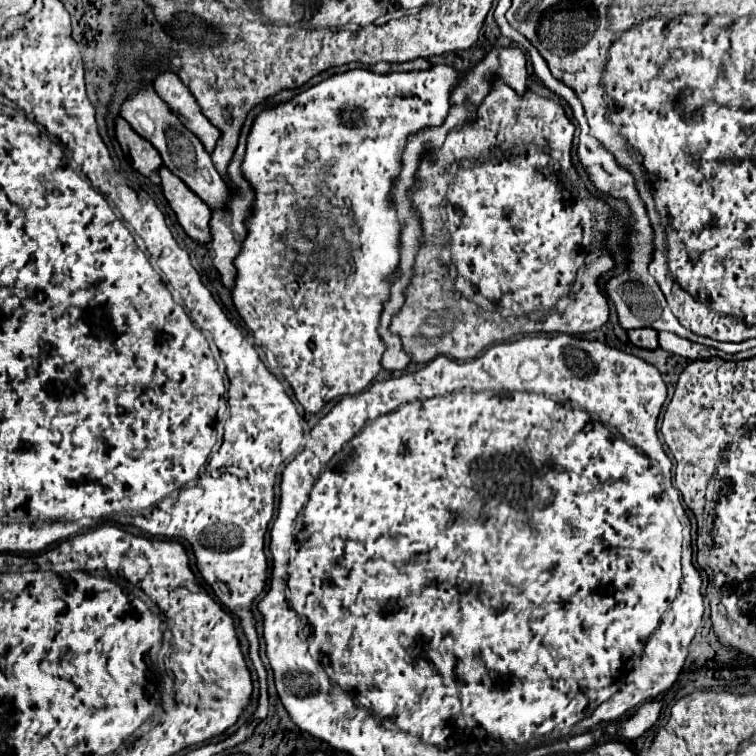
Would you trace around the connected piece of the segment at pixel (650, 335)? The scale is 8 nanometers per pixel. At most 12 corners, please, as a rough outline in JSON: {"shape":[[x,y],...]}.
{"shape":[[630,330],[630,342],[646,350],[658,348],[656,330]]}

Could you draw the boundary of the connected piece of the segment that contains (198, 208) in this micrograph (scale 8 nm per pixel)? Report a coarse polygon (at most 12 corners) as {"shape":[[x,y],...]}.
{"shape":[[160,168],[162,192],[178,224],[198,244],[210,242],[210,208]]}

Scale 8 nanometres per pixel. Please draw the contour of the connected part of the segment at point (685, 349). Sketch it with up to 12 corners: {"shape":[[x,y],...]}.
{"shape":[[660,332],[660,348],[688,360],[710,358],[712,350],[672,332]]}

